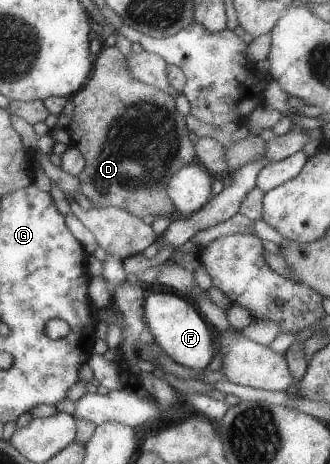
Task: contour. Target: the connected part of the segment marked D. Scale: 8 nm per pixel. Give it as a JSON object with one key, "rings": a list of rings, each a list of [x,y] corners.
{"rings":[[[103,47],[86,83],[69,98],[74,108],[69,126],[65,126],[69,134],[68,146],[75,147],[85,162],[78,176],[80,192],[93,204],[93,209],[117,207],[140,219],[147,214],[175,218],[177,213],[167,196],[166,184],[178,168],[195,161],[185,118],[177,112],[175,100],[168,93],[131,78],[125,60],[117,47]]]}

